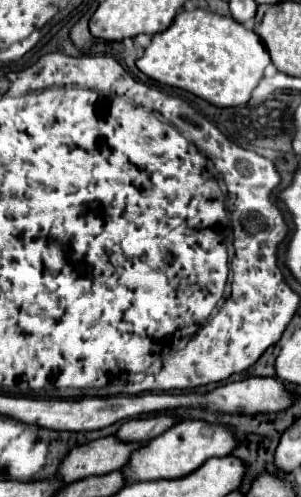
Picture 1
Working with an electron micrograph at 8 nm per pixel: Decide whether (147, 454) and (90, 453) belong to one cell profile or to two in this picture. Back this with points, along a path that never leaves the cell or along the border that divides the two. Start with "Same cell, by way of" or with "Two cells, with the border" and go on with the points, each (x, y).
Two cells, with the border (120, 470), (128, 462), (128, 459), (130, 458), (130, 453), (133, 453), (136, 449), (138, 449), (138, 447), (141, 447), (141, 444)

